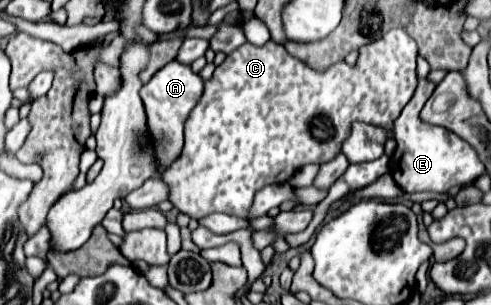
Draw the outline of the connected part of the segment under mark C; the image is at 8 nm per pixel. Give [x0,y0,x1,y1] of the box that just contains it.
[163,29,417,219]

